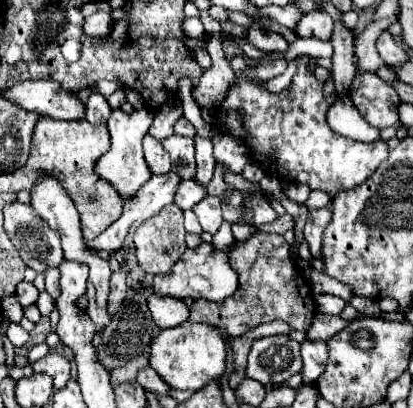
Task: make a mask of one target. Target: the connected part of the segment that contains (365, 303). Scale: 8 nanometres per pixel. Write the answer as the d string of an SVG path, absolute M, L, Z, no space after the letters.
M353 296L349 303L359 312L368 317L379 318L380 308L378 303L374 299L365 297Z

